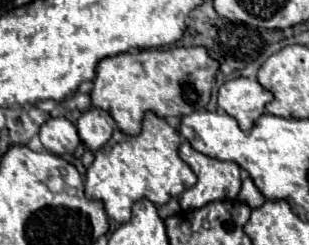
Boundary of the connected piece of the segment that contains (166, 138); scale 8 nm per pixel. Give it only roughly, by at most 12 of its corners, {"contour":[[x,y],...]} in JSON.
{"contour":[[153,113],[115,131],[87,169],[85,197],[127,223],[197,183],[181,137]]}

